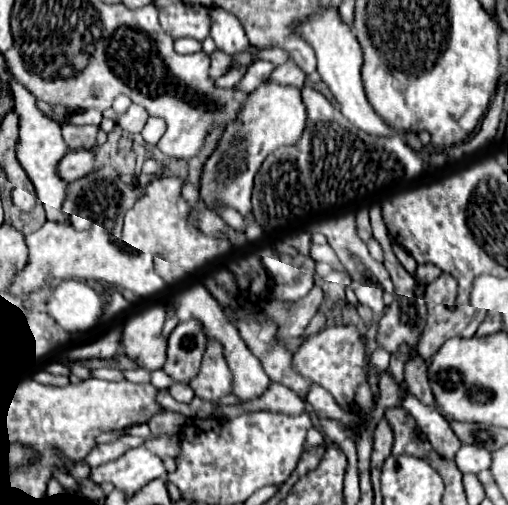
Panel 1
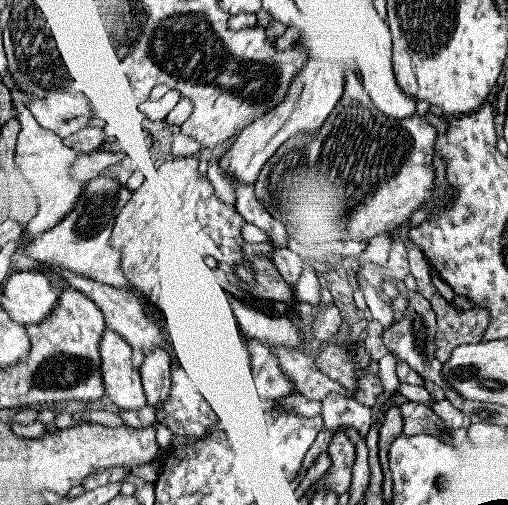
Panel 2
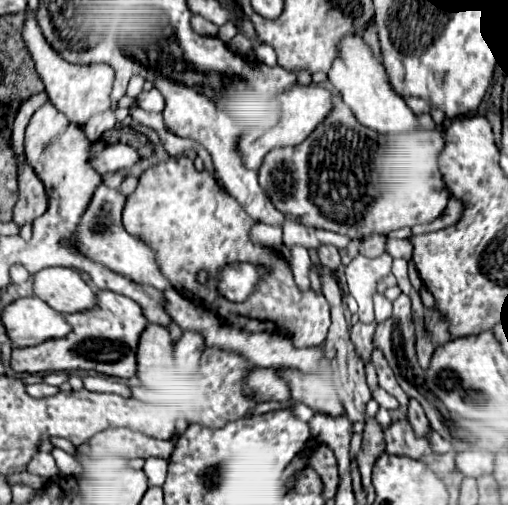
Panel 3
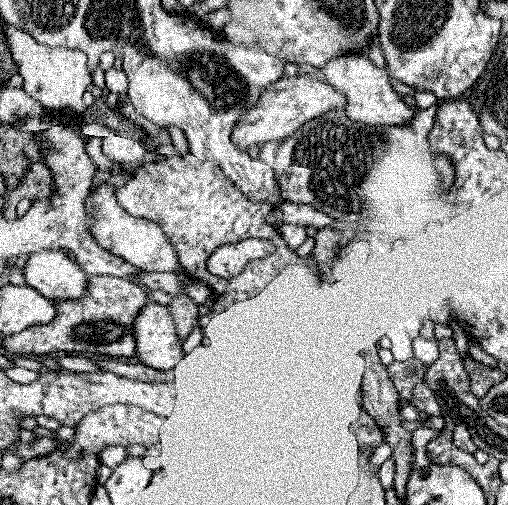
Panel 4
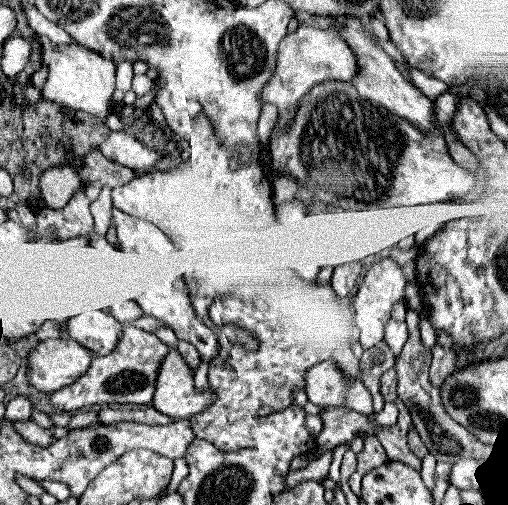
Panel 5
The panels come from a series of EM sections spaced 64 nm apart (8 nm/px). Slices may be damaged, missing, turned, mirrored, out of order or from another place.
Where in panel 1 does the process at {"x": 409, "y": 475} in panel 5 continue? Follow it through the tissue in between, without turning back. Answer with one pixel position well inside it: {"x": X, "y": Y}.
{"x": 413, "y": 492}

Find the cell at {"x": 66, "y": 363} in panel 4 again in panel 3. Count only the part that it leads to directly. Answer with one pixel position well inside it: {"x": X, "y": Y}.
{"x": 99, "y": 384}

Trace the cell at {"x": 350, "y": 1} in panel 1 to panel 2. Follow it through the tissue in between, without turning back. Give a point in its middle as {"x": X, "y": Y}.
{"x": 379, "y": 3}

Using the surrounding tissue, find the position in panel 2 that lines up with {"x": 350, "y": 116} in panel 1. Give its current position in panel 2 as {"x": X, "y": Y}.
{"x": 373, "y": 92}

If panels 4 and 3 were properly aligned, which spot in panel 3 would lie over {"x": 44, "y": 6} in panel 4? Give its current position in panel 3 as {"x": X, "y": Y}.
{"x": 75, "y": 19}

